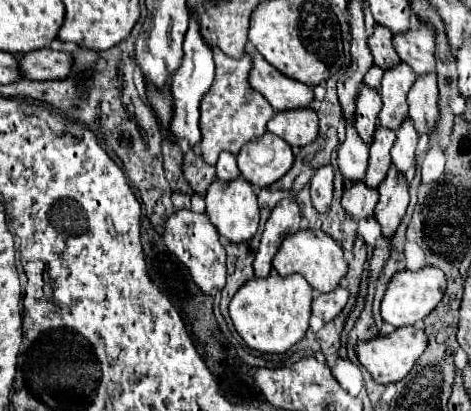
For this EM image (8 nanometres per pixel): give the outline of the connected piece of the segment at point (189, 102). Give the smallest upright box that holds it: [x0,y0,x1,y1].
[172,18,214,150]

